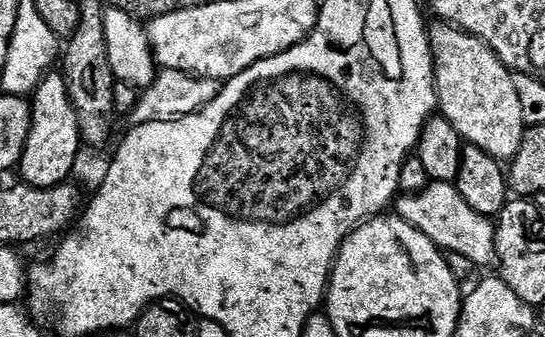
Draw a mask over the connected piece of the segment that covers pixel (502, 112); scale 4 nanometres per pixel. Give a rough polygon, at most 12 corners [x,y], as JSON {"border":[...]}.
{"border":[[429,30],[435,97],[464,143],[514,158],[515,74],[480,38]]}

